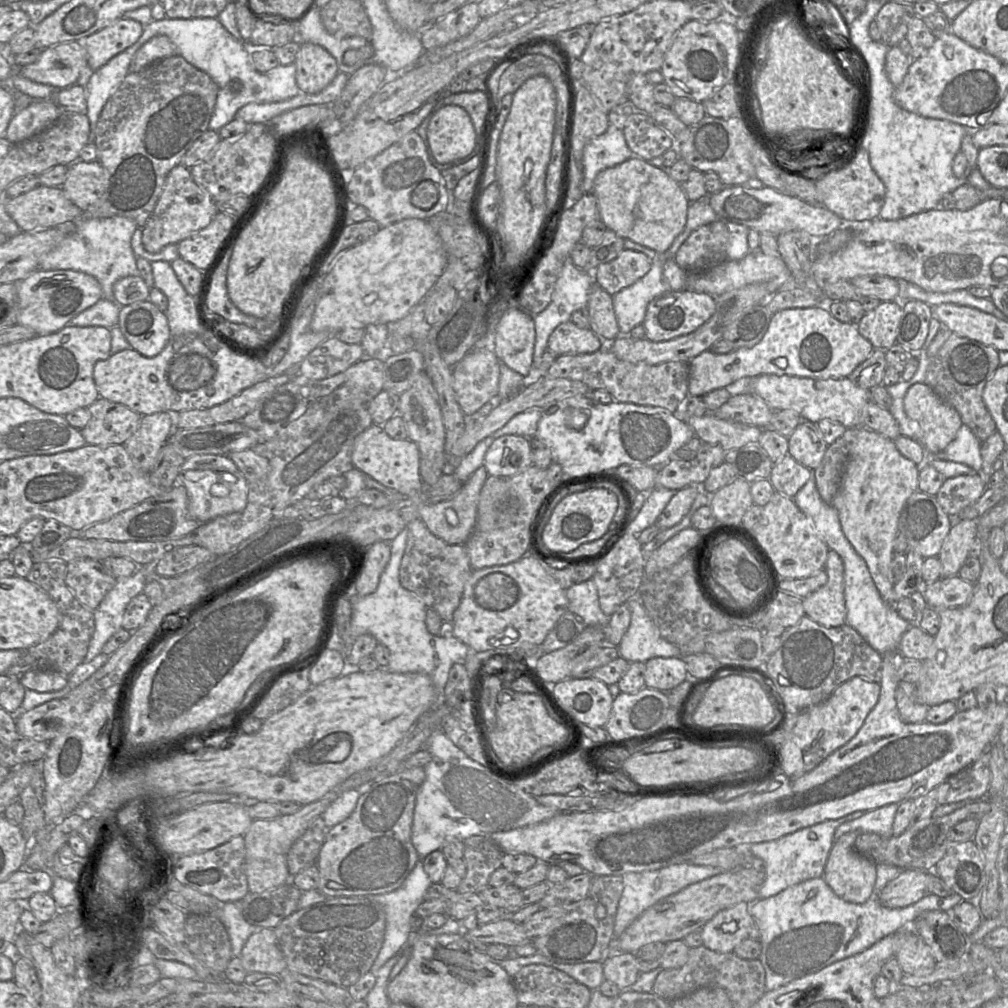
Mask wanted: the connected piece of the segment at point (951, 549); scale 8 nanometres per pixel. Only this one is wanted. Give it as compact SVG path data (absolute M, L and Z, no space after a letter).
M957 519L957 521L953 521L937 555L942 565L943 578L958 574L968 558L972 544L978 538L978 532L979 526L976 519Z

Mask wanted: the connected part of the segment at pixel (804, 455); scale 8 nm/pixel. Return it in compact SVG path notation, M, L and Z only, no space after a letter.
M808 420L800 422L788 437L788 454L811 470L819 466L827 446L817 423Z

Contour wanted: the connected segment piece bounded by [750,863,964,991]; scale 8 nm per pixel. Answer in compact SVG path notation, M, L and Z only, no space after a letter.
M876 864L876 882L871 897L862 904L837 896L822 877L792 885L780 893L750 904L750 913L759 932L762 951L758 958L765 970L766 991L775 990L837 961L856 955L884 937L910 927L926 911L951 909L964 901L958 894L941 897L927 894L903 908L887 908L880 902L880 892L888 882L906 869Z

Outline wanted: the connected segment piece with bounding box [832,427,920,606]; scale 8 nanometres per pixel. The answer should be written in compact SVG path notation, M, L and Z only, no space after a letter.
M858 427L850 445L839 491L832 501L845 537L865 560L881 597L891 606L896 603L892 592L892 560L897 522L906 500L918 491L919 472L918 464L904 457L893 440Z

